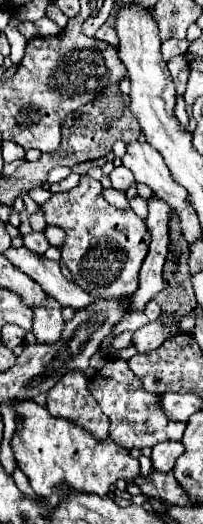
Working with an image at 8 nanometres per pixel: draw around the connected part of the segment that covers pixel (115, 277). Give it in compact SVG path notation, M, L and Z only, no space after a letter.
M82 176L80 184L68 192L52 194L42 206L46 222L66 232L62 244L62 262L74 276L74 282L92 298L130 298L138 288L138 272L150 244L150 232L132 208L114 208L102 196L102 184Z

